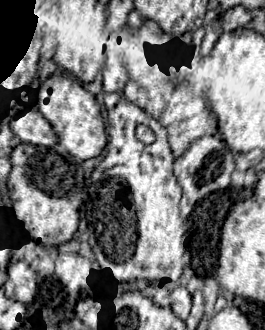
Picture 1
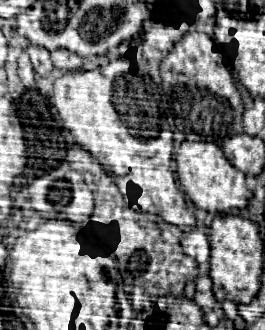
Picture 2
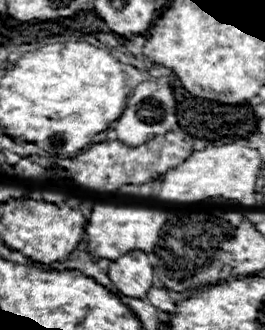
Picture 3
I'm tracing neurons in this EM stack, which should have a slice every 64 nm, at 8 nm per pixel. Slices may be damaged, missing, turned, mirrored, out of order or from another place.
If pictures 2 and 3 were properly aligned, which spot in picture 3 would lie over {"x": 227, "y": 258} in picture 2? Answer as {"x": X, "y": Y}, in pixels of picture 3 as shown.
{"x": 39, "y": 218}

